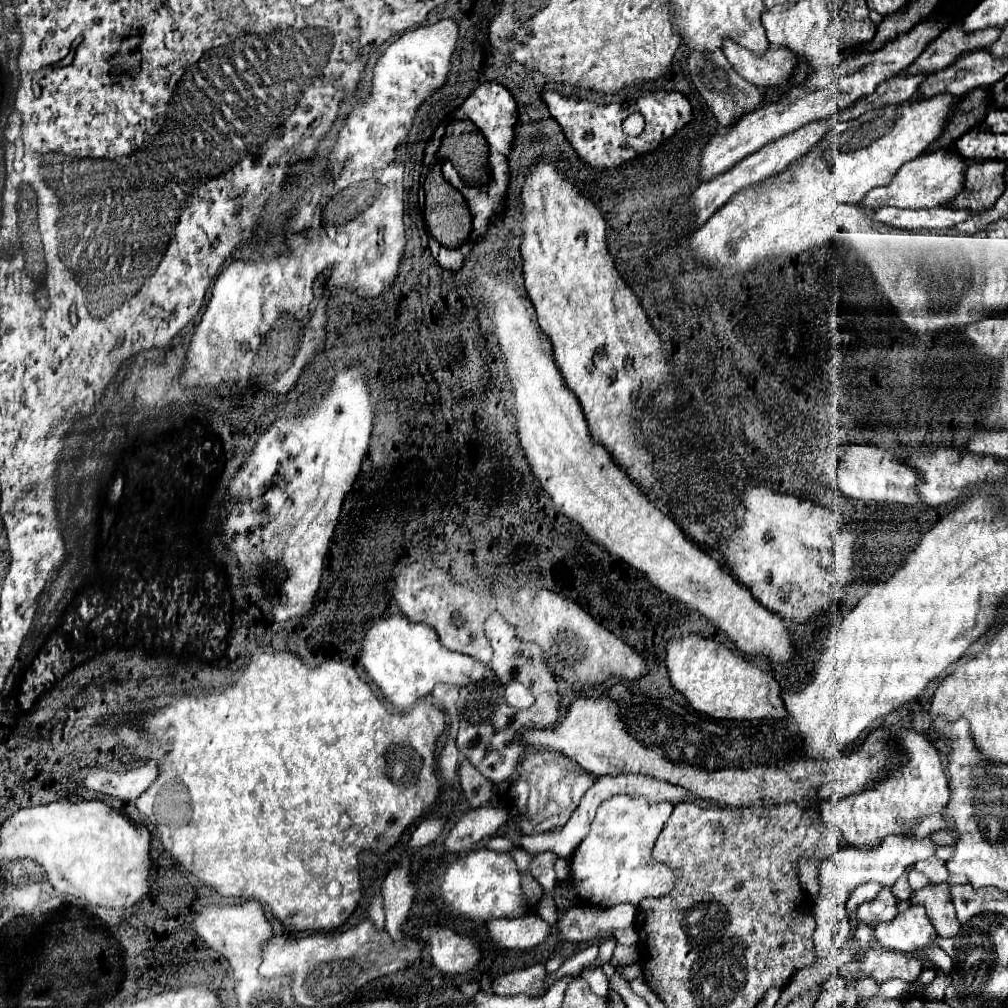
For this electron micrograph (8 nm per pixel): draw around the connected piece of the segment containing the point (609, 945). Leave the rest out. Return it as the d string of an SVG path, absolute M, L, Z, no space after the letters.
M609 939L609 941L601 943L601 945L599 945L599 957L597 957L597 963L595 963L595 965L603 965L603 963L607 963L607 961L611 959L611 955L613 955L615 945L617 945L615 939Z

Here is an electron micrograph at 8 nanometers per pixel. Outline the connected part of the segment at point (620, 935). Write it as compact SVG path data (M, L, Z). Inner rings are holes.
M627 927L627 929L613 929L611 935L613 935L619 943L623 943L623 945L633 945L633 943L637 943L637 931L635 931L633 927Z

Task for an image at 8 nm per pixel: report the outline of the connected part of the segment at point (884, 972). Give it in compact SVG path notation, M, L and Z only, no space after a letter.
M869 949L863 953L861 959L855 959L856 964L861 964L861 972L854 973L855 977L873 977L877 983L899 977L903 981L913 981L921 969L923 963L915 959L913 955L887 951L887 949Z

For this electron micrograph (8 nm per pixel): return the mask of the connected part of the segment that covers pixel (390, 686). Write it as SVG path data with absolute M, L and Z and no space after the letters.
M401 613L371 621L363 631L359 661L373 683L383 691L383 697L399 709L409 709L419 697L431 693L435 683L453 683L461 687L471 681L493 677L487 665L469 655L445 649L433 627L427 623L411 623Z

